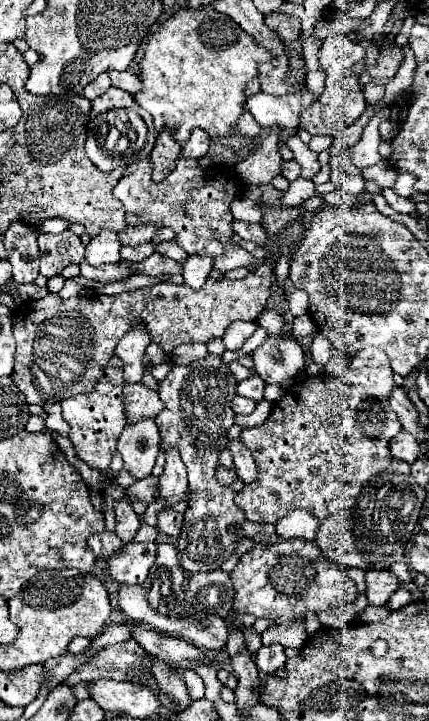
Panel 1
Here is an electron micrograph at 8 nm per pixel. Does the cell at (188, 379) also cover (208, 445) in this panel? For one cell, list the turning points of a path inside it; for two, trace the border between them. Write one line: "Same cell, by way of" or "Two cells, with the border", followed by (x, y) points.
Same cell, by way of (209, 444)

